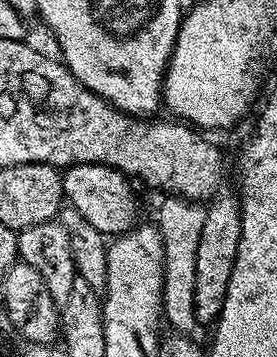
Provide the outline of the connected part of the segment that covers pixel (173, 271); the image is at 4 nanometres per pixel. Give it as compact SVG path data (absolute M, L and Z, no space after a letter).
M177 196L163 197L158 206L156 225L164 244L164 284L162 313L173 331L186 336L199 325L194 315L196 292L196 244L200 244L200 228L204 228L206 206Z

